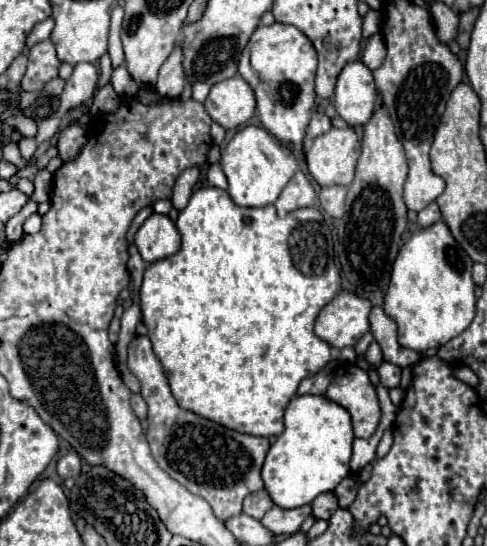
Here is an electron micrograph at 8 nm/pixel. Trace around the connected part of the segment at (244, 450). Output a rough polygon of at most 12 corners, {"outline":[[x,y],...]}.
{"outline":[[147,335],[127,365],[149,407],[157,465],[239,515],[263,489],[265,437],[181,409]]}

